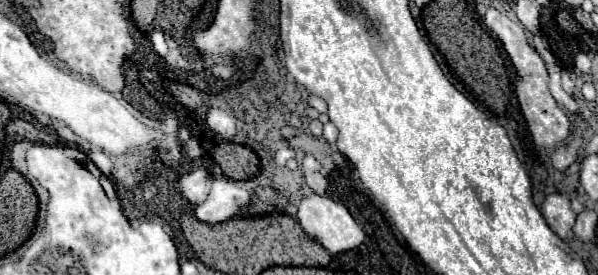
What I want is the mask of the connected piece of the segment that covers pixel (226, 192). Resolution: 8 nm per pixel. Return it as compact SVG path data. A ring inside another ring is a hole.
M216 178L212 182L208 200L196 208L196 218L202 222L208 222L208 224L226 222L232 216L236 216L238 210L242 206L246 206L250 200L252 200L252 192L238 188L234 180Z

